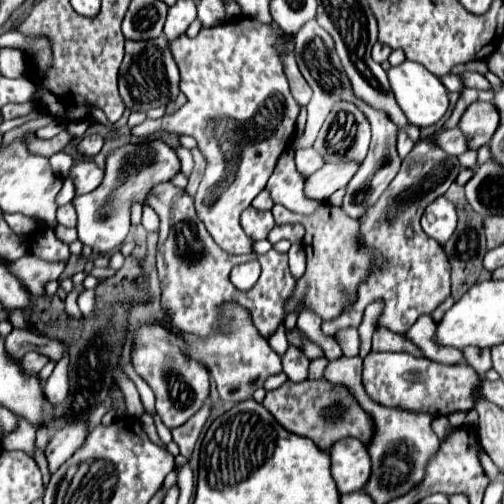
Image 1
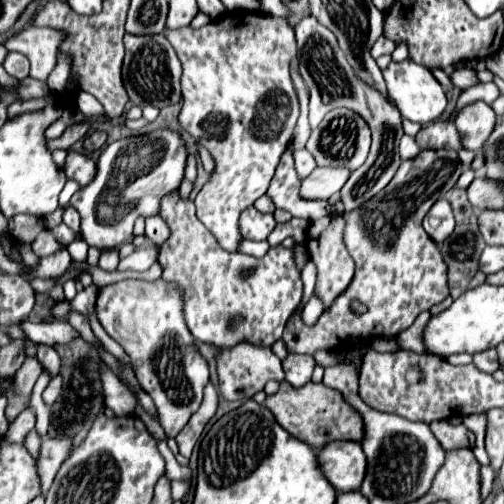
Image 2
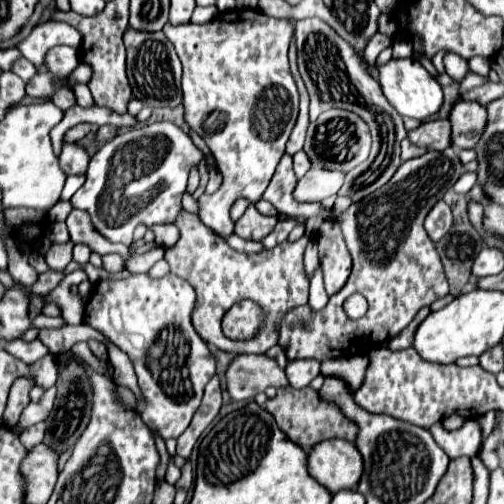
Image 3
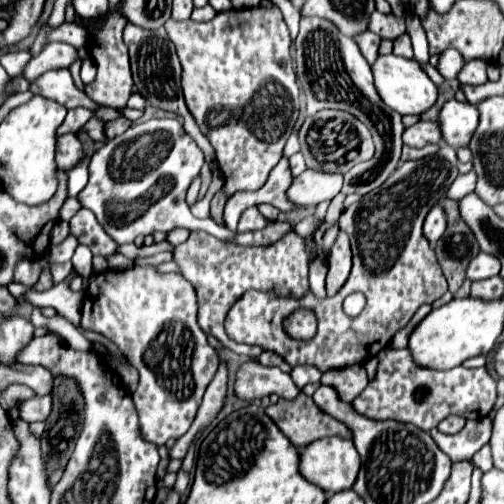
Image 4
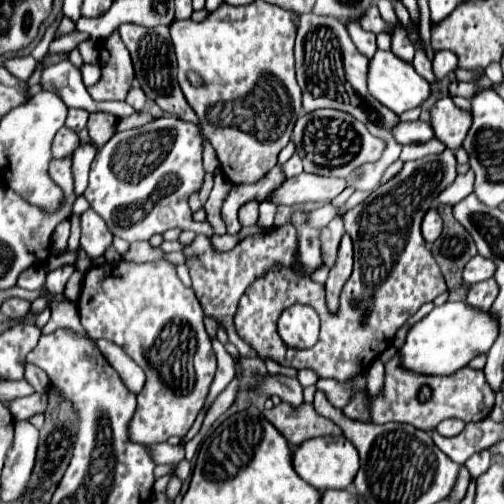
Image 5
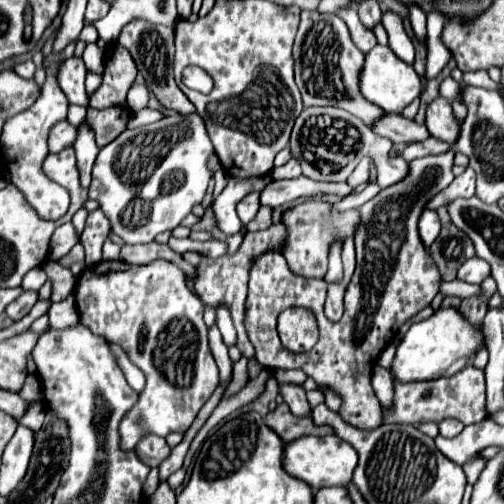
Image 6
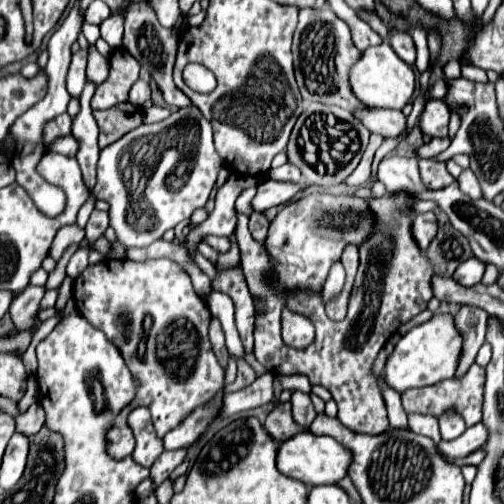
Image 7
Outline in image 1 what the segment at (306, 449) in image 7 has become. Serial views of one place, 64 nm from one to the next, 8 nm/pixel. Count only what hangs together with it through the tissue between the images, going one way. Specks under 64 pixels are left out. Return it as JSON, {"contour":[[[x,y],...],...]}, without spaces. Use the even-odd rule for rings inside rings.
{"contour":[[[340,440],[330,450],[332,476],[340,494],[364,490],[372,474],[372,460],[368,448],[360,440]]]}

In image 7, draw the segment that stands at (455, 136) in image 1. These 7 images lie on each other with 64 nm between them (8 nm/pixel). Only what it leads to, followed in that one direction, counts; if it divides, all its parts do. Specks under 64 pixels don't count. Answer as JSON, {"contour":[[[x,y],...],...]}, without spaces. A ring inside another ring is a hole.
{"contour":[[[372,108],[368,112],[356,112],[356,118],[360,118],[372,134],[380,134],[384,138],[400,138],[408,130],[406,116],[400,110]]]}

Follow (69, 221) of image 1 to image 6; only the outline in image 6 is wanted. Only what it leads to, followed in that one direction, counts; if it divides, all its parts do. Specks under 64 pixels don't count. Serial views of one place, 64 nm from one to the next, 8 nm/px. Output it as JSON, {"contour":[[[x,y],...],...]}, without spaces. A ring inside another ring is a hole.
{"contour":[[[100,210],[90,212],[86,218],[84,232],[80,236],[80,242],[86,250],[86,266],[98,264],[102,260],[102,244],[108,238],[108,234],[110,234],[108,218]]]}

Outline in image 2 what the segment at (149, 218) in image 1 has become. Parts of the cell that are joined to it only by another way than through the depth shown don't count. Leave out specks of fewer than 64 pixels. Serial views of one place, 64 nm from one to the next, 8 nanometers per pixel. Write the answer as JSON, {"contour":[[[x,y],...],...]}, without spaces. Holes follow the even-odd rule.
{"contour":[[[148,216],[146,218],[146,236],[158,246],[168,238],[168,228],[164,226],[164,220],[160,216]]]}

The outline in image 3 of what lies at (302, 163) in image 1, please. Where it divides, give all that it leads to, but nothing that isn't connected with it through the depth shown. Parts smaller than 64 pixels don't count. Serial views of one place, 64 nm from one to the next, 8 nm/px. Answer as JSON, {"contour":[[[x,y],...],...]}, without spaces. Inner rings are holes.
{"contour":[[[300,150],[300,152],[296,152],[296,154],[294,154],[294,172],[296,172],[296,176],[298,176],[298,178],[302,178],[310,168],[312,168],[310,158],[308,158],[302,150]]]}

